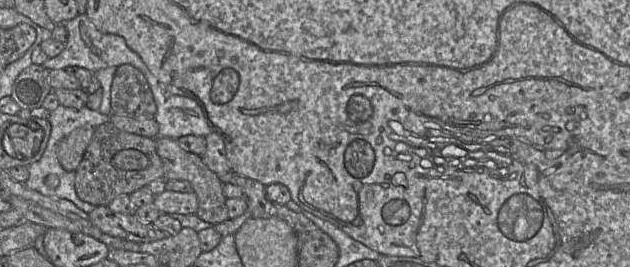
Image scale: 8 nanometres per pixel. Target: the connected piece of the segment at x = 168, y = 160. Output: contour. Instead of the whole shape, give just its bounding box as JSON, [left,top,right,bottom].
[156,137,229,225]

